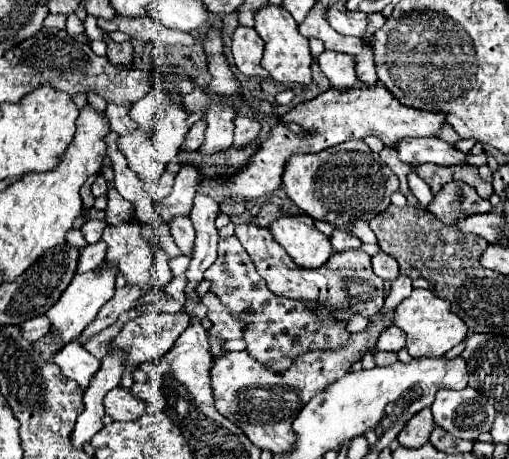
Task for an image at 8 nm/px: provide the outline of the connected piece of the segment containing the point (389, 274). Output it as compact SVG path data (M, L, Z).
M379 251L371 257L371 267L373 267L373 273L385 281L395 281L399 275L397 261L391 255L387 255L385 251Z

